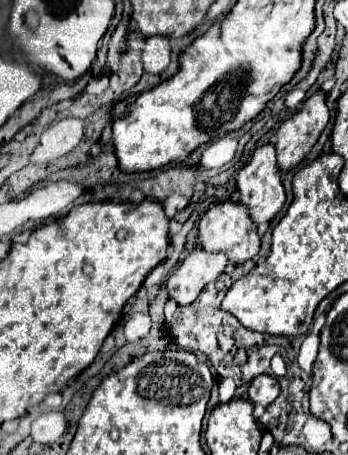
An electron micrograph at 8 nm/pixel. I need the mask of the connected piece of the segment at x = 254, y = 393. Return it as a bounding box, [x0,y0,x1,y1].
[248,375,280,407]

